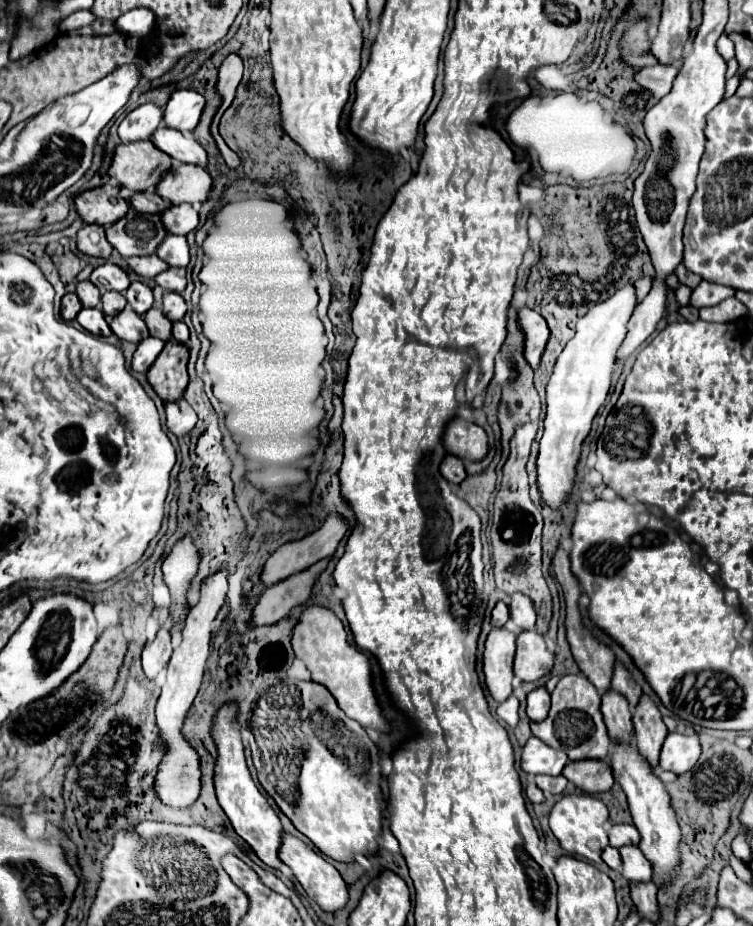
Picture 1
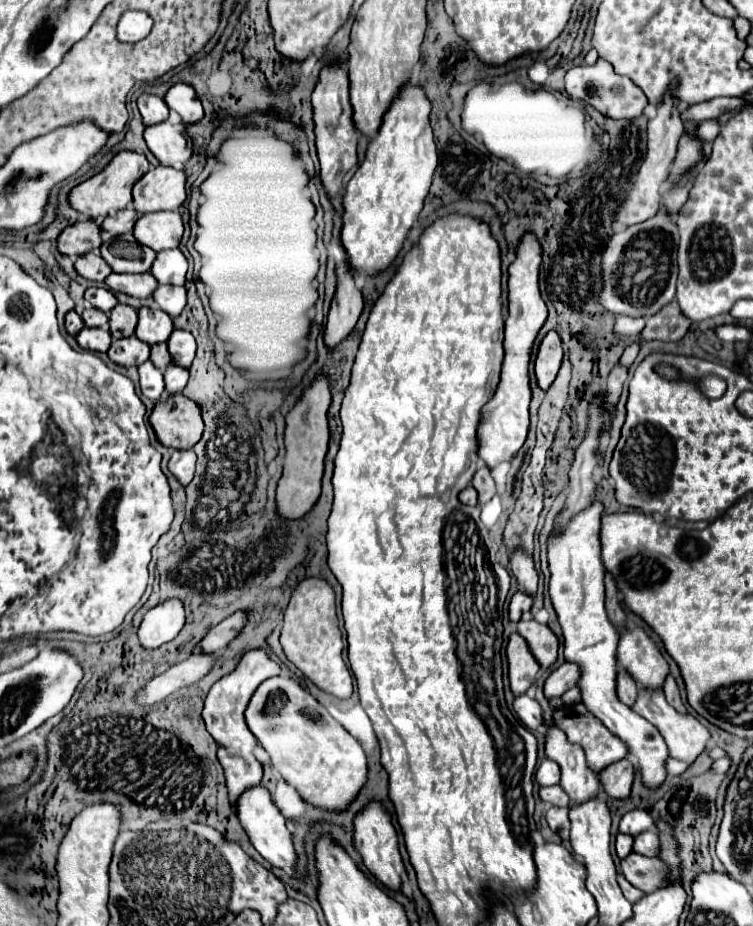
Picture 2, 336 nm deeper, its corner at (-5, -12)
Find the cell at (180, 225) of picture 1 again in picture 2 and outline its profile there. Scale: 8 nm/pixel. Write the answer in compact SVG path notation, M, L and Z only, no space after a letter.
M150 212L142 214L134 226L134 238L154 252L178 248L184 226L178 212Z

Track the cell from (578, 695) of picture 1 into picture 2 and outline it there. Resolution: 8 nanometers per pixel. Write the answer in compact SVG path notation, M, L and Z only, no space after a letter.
M582 702L554 710L554 722L566 732L570 742L584 748L588 766L594 772L604 770L628 754L626 742L616 738L598 718L594 718L594 714L586 710Z

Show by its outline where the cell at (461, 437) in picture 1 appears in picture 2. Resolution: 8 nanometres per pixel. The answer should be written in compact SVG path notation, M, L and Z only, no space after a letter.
M482 464L478 466L474 478L472 478L472 486L478 490L478 504L486 504L488 500L492 500L492 496L496 494L496 484L494 484L494 478L490 474L490 470Z

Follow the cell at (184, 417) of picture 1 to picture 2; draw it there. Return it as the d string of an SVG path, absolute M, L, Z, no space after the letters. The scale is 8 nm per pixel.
M172 450L168 460L168 470L176 476L182 486L188 486L194 478L196 468L196 454L194 450Z

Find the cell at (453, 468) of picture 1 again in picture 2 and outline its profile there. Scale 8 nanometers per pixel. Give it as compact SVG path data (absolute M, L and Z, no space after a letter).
M474 486L464 488L464 490L458 494L458 500L460 500L462 504L466 504L466 506L476 506L476 500L478 500L476 488L474 488Z

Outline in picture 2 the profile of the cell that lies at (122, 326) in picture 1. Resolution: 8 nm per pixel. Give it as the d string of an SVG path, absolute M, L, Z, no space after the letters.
M136 336L130 338L120 338L120 340L112 340L110 348L108 348L108 358L124 368L130 366L140 366L148 360L150 356L150 346L140 342Z

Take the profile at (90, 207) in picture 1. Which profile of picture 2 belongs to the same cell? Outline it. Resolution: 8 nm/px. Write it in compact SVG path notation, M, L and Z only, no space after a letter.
M92 220L76 222L58 236L58 252L64 256L82 256L100 248L100 244L100 226L96 226Z

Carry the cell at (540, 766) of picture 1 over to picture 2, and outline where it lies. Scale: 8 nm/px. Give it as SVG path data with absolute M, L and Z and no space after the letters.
M544 760L536 772L536 780L540 786L554 786L560 782L560 766L552 760Z

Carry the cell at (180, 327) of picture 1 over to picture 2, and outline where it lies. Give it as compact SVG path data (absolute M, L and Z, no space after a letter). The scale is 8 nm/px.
M170 364L164 370L164 384L166 384L168 396L180 394L186 388L186 382L188 382L188 370L186 368L180 368L180 366Z

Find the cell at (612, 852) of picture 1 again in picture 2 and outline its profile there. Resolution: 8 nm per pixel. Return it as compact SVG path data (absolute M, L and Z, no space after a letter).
M618 834L616 836L616 852L620 858L624 858L632 852L632 842L634 842L634 838L630 834Z

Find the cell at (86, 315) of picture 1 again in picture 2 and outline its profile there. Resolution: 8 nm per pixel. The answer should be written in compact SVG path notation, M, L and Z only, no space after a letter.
M82 328L76 336L76 342L84 350L92 352L106 352L110 348L110 332L104 328Z

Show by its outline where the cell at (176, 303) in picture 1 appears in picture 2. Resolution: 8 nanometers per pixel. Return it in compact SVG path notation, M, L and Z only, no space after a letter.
M174 330L166 344L172 354L172 364L190 368L194 352L196 352L196 342L194 342L192 334L188 334L186 330Z

